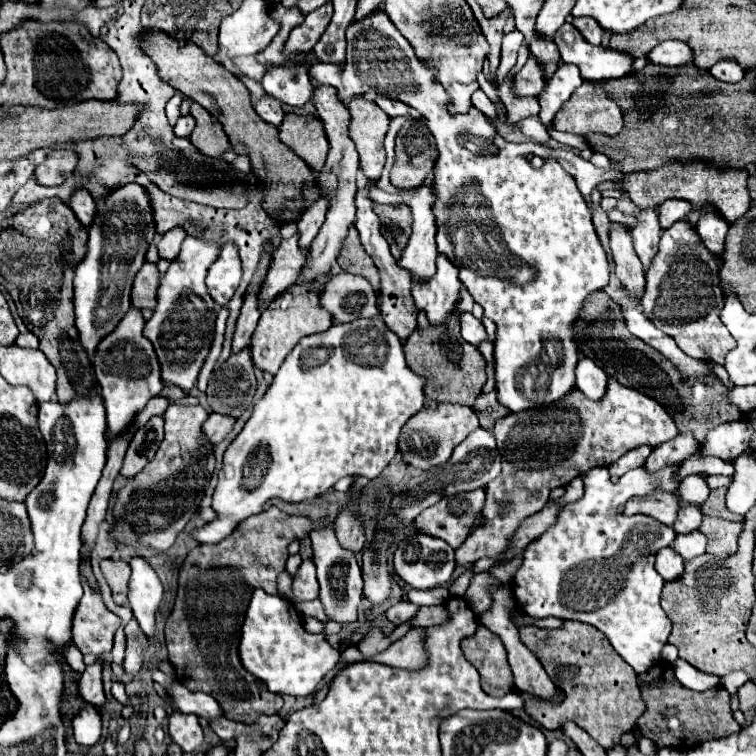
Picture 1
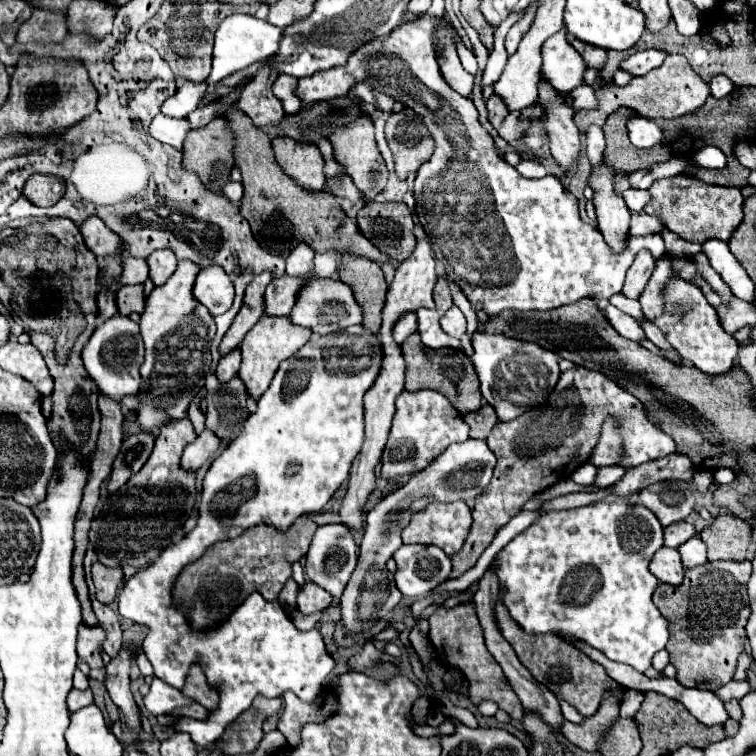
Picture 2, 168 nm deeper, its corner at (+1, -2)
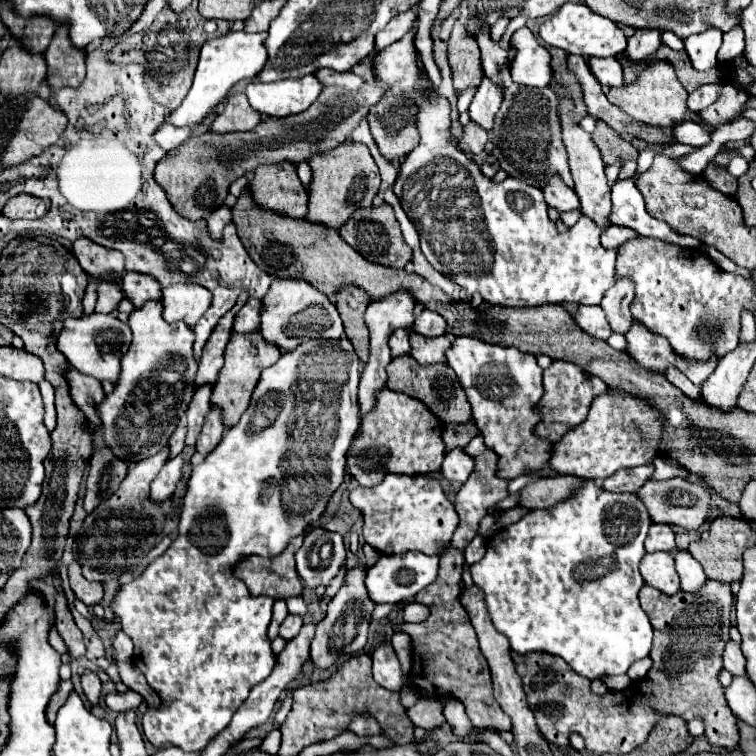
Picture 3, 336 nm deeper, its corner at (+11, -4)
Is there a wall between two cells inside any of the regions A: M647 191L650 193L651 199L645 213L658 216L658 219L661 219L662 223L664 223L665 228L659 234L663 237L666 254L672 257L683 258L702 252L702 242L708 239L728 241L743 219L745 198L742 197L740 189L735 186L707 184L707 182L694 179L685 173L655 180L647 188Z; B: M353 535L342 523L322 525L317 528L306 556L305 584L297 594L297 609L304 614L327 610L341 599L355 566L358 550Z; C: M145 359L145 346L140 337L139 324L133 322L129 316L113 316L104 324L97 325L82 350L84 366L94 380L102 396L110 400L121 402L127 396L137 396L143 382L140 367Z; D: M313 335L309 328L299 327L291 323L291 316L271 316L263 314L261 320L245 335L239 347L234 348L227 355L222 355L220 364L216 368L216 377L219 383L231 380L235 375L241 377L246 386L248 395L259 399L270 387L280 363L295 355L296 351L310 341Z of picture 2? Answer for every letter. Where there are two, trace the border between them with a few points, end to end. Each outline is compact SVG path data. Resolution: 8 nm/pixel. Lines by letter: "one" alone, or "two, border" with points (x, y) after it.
A: two, border (665, 227), (688, 241), (697, 241), (701, 244)
B: two, border (310, 582), (321, 586), (334, 601)
C: one
D: two, border (239, 347), (241, 361), (237, 375)

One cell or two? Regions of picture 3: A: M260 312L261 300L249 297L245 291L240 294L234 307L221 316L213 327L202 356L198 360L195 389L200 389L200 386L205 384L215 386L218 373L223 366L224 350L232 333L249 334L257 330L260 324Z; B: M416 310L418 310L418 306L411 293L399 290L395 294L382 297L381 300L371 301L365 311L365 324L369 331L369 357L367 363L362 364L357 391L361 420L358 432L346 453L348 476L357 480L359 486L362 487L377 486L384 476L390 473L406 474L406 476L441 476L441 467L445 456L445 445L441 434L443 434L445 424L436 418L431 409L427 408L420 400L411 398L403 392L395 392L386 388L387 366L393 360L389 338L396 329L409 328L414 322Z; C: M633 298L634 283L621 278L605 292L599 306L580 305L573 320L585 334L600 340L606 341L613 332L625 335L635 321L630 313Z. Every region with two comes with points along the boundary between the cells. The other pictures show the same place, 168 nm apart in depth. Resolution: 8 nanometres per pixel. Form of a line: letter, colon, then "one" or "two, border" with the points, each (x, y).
A: two, border (249, 297), (233, 318), (232, 332)
B: two, border (385, 387), (374, 396), (374, 407), (369, 412), (361, 415)
C: two, border (600, 305), (606, 319), (612, 332)

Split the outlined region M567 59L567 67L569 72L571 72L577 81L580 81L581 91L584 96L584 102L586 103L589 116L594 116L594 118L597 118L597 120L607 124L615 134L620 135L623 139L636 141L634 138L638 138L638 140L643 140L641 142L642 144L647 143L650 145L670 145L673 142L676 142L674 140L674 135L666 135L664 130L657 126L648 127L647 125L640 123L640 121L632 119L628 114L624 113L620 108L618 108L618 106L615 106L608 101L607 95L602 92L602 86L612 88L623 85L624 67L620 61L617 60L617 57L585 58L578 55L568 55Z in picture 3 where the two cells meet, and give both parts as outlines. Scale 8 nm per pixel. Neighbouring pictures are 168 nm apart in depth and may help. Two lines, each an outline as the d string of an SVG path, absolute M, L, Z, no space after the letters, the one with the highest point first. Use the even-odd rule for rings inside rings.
M568 55L567 59L567 67L569 72L571 72L577 81L580 81L581 91L584 96L584 102L586 103L589 116L594 116L594 118L597 118L597 120L607 124L615 134L620 135L623 139L636 141L634 138L638 138L638 140L643 140L641 142L642 144L647 143L650 145L670 145L673 142L676 142L674 140L674 135L666 135L664 130L657 126L648 127L647 125L640 123L640 121L632 119L628 114L624 113L620 108L618 108L618 106L611 104L610 101L608 101L607 95L602 92L602 86L600 82L597 82L595 74L592 74L592 71L589 70L588 62L585 57Z
M587 57L588 68L595 74L597 82L601 86L610 88L623 85L623 65L617 57Z

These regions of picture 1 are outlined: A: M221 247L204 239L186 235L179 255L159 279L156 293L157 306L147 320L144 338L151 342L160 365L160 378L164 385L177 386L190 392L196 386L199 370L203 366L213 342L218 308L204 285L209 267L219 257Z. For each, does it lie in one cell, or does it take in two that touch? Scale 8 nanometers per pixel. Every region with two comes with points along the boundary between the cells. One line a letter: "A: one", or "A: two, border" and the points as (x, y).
A: one

